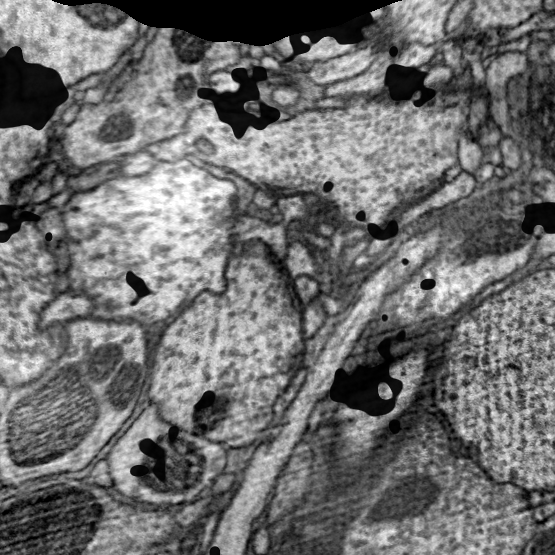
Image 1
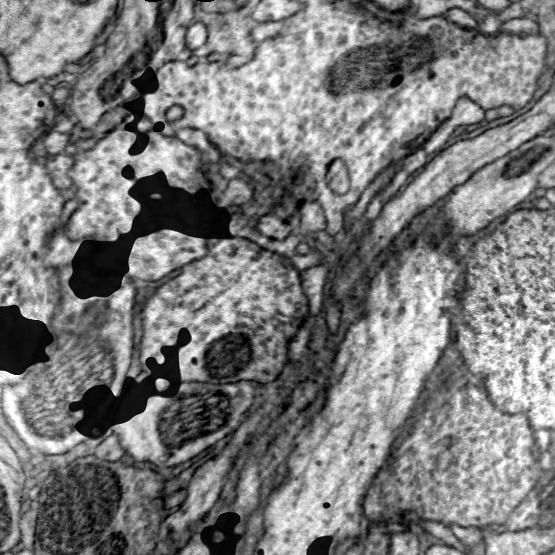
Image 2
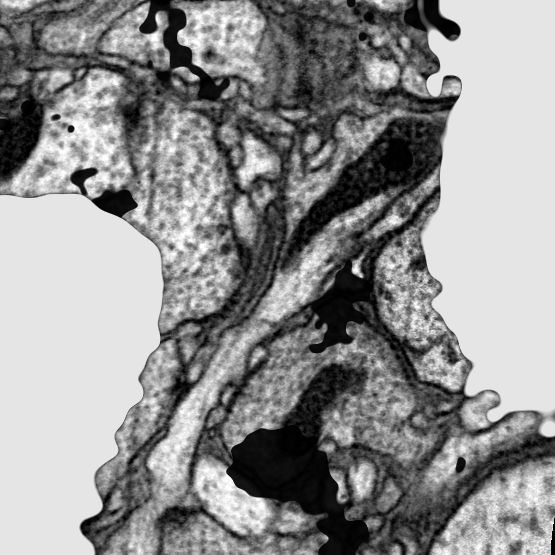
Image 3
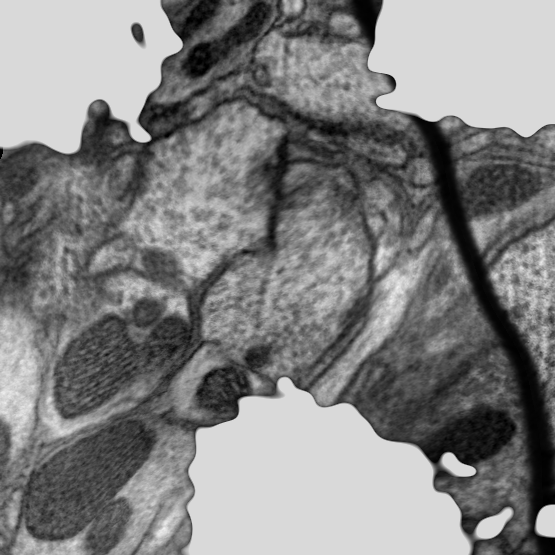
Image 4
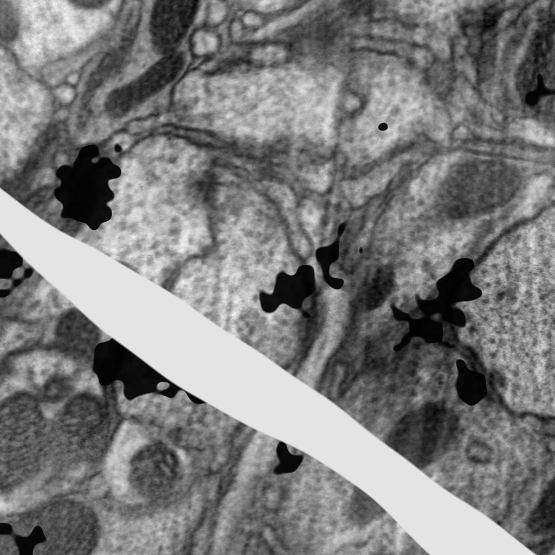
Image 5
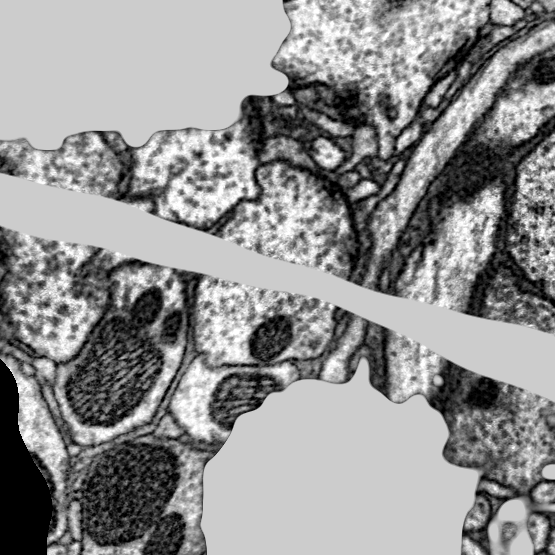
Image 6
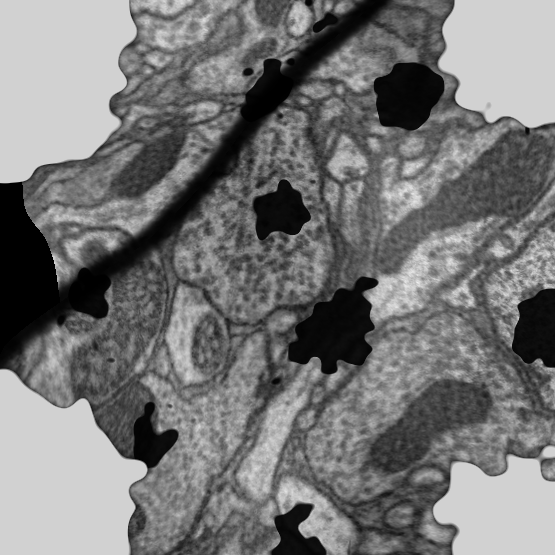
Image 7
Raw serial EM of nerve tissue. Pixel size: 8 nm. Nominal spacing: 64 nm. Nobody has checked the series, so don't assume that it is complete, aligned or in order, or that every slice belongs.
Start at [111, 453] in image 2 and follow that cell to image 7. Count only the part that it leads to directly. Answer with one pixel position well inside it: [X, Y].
[162, 365]

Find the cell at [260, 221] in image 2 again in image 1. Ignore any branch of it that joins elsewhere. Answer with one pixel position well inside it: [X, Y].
[297, 261]

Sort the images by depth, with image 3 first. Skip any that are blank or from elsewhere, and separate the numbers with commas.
3, 7, 5, 4, 1, 6, 2

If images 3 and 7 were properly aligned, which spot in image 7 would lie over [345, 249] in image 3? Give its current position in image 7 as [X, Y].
[449, 267]

